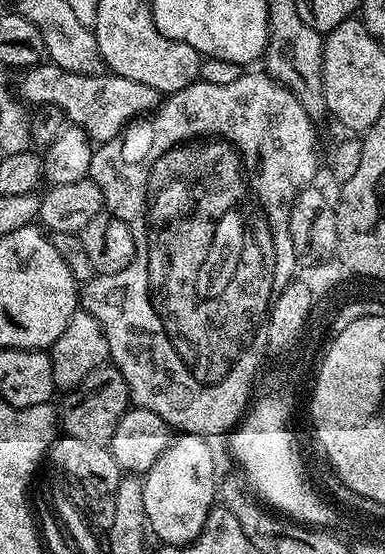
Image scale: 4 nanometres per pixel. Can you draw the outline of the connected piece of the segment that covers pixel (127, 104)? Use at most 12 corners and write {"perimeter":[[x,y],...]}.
{"perimeter":[[27,68],[29,104],[50,103],[105,143],[156,110],[161,92],[111,73]]}

